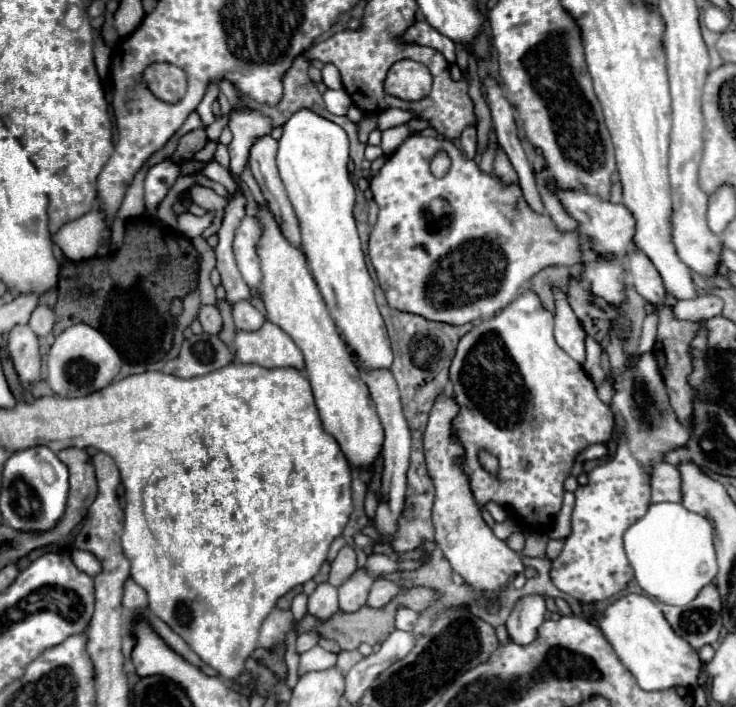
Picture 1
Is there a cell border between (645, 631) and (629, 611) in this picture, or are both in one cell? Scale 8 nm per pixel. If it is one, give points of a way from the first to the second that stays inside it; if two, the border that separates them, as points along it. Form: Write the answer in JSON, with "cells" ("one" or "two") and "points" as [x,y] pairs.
{"cells":"one","points":[[635,620]]}

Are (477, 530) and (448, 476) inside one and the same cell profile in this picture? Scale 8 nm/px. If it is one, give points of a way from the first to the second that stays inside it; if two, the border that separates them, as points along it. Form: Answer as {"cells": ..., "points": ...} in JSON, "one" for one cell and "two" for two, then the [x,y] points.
{"cells":"one","points":[[460,500]]}

